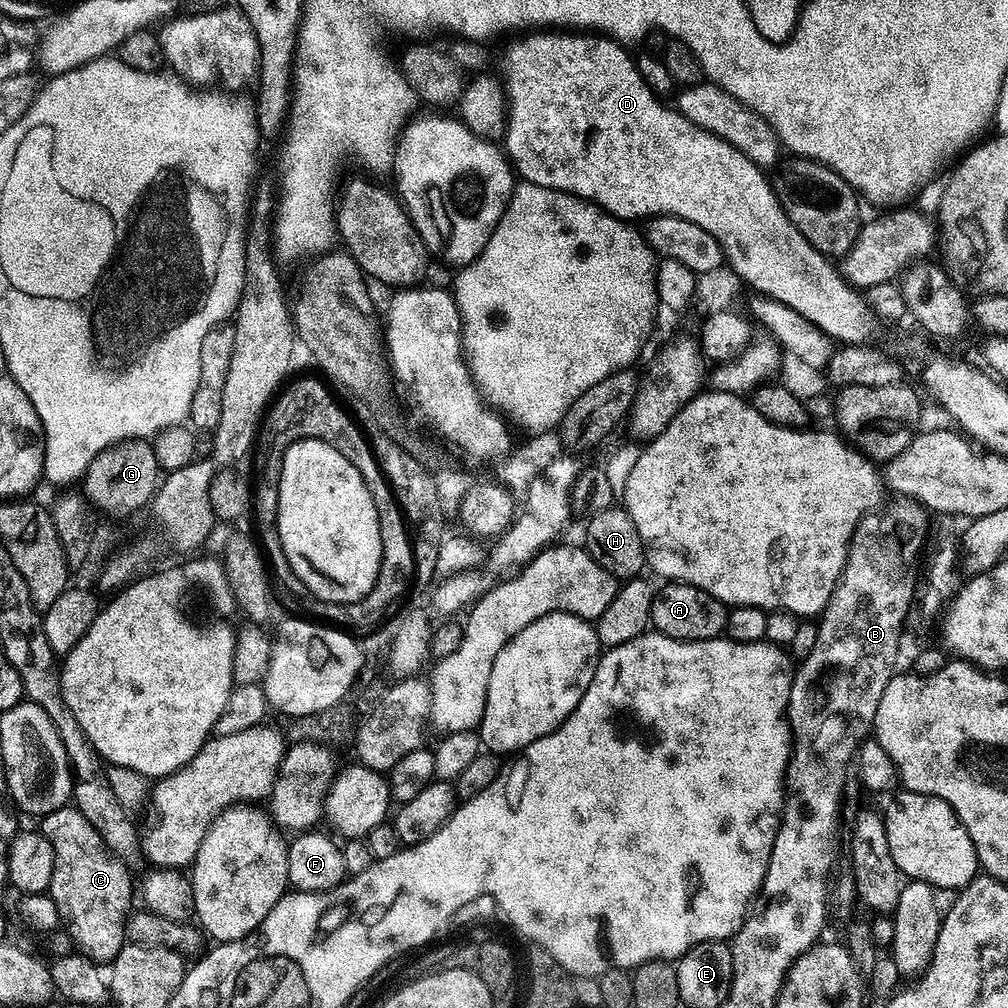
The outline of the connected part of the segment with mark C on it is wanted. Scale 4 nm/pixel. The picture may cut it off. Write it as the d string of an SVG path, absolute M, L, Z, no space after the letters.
M65 806L58 810L54 810L50 814L46 814L39 821L38 830L46 837L46 839L48 839L50 846L54 850L54 870L52 871L52 877L50 878L50 886L48 887L47 895L51 896L61 921L63 921L65 925L68 923L69 938L80 947L77 949L79 949L83 955L87 956L89 960L95 962L102 962L102 960L105 960L105 962L113 961L115 956L119 953L120 948L126 943L125 921L128 920L129 915L134 908L134 906L132 906L132 876L128 873L129 865L109 850L104 839L98 834L98 830L94 830L94 826L90 826L90 822L86 822L84 815L82 815L74 806Z

